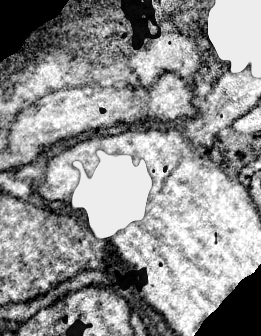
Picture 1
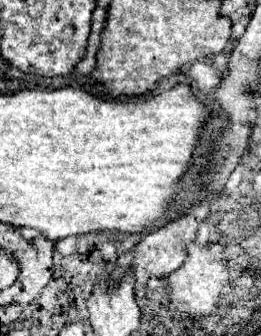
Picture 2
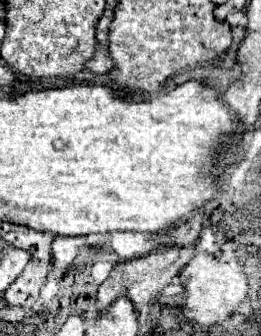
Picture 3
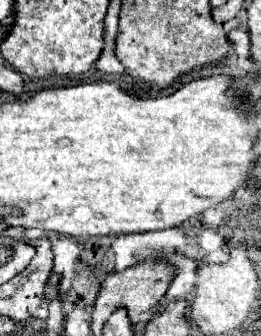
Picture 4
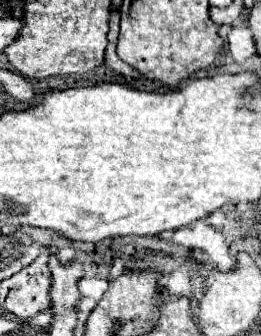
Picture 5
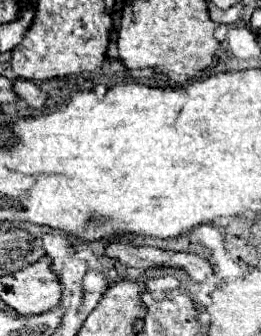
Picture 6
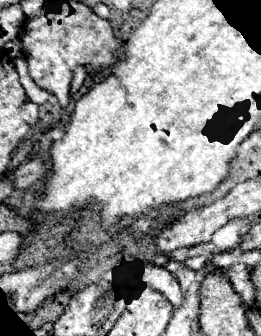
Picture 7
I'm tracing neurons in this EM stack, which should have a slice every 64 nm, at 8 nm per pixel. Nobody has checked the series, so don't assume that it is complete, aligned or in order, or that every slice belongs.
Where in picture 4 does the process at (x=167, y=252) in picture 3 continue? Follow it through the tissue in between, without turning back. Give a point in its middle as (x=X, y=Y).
(x=140, y=289)

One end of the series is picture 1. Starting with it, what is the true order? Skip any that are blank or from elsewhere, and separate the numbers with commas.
1, 2, 3, 4, 5, 6, 7

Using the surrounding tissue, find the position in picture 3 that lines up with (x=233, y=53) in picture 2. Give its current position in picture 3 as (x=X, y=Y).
(x=233, y=53)

